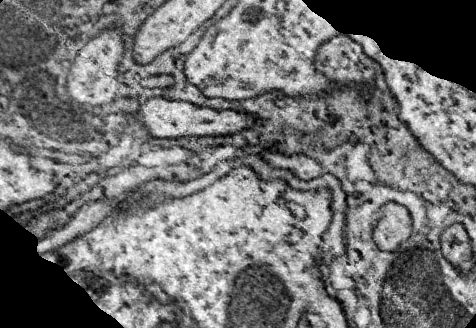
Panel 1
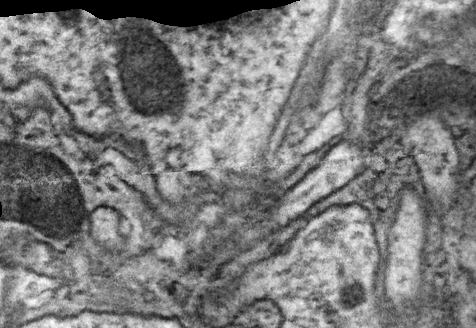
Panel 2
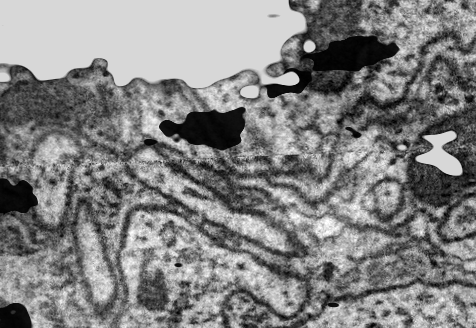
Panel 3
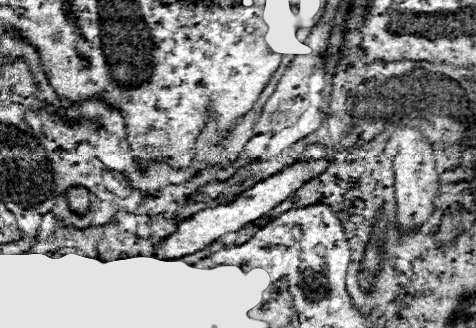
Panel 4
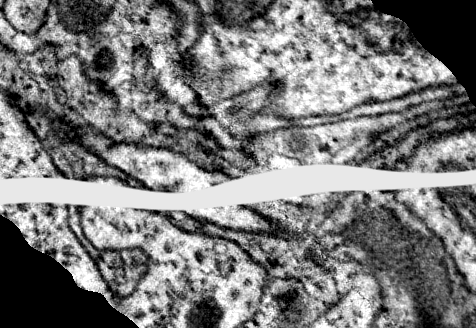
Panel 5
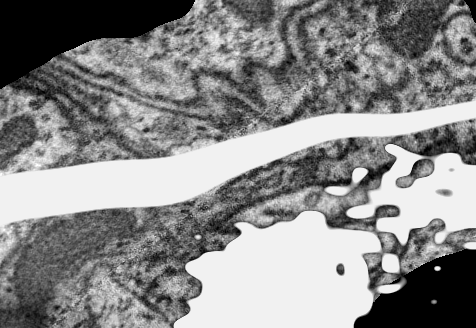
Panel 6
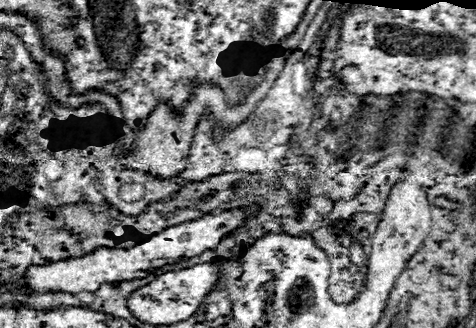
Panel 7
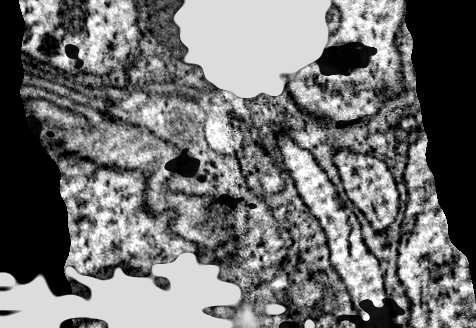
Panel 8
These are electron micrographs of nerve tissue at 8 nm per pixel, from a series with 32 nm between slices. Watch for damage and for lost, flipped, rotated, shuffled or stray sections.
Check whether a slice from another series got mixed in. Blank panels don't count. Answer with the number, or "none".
none

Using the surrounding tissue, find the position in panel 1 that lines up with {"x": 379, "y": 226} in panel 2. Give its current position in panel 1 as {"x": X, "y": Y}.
{"x": 187, "y": 48}

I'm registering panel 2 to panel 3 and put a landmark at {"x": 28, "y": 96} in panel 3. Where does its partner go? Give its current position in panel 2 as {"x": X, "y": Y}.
{"x": 451, "y": 82}

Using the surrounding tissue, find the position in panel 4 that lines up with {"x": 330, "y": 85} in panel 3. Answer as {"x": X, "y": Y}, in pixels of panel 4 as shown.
{"x": 130, "y": 87}

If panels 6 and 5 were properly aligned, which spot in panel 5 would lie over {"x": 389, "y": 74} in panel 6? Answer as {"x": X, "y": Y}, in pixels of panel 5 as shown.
{"x": 97, "y": 51}

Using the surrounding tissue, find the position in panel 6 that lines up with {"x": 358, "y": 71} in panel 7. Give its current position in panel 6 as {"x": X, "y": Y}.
{"x": 65, "y": 137}

